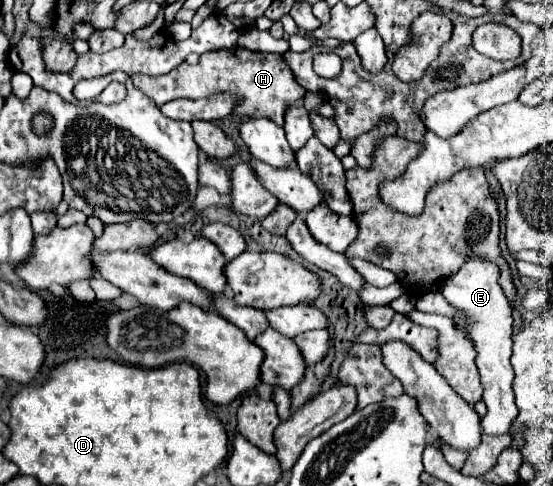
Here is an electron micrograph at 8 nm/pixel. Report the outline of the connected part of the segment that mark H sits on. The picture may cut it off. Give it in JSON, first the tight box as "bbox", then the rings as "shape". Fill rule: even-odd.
{"bbox":[131,47,305,125],"shape":[[[243,47],[209,51],[199,57],[197,65],[183,63],[165,75],[133,75],[131,79],[135,87],[151,97],[159,107],[173,99],[199,99],[209,97],[211,93],[231,93],[239,97],[239,105],[235,105],[233,115],[249,119],[265,117],[277,125],[283,125],[287,109],[305,95],[305,89],[295,81],[283,53],[251,53]]]}

